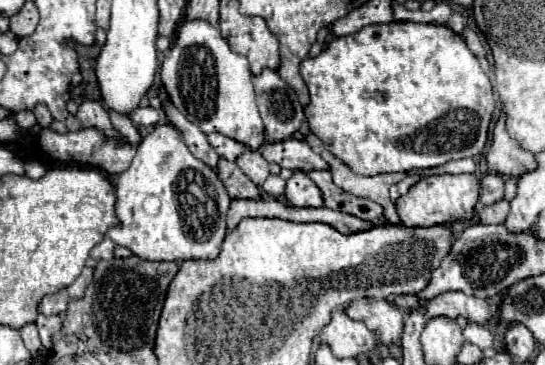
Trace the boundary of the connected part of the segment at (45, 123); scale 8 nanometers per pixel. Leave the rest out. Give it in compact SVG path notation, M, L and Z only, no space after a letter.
M38 104L38 106L34 108L34 114L36 114L36 120L38 120L38 126L50 128L50 124L52 124L52 114L50 114L50 110L46 110L46 106Z

